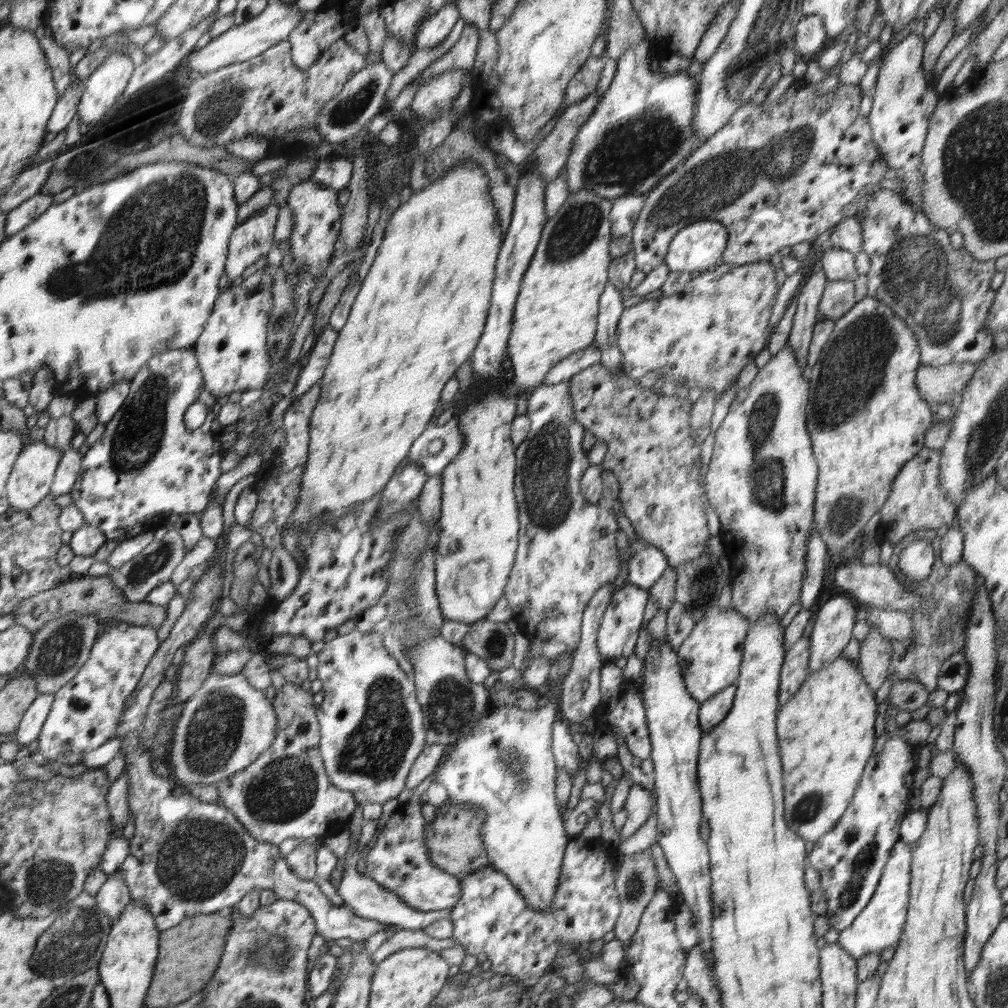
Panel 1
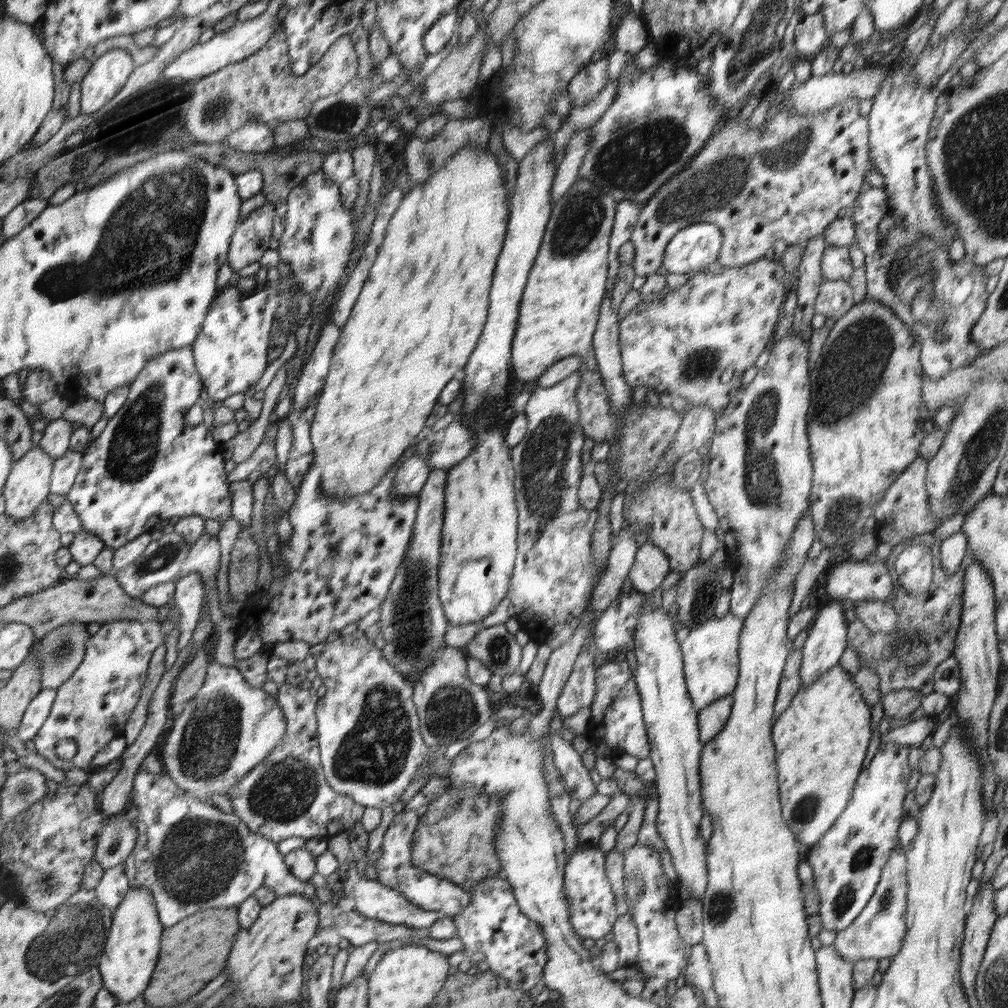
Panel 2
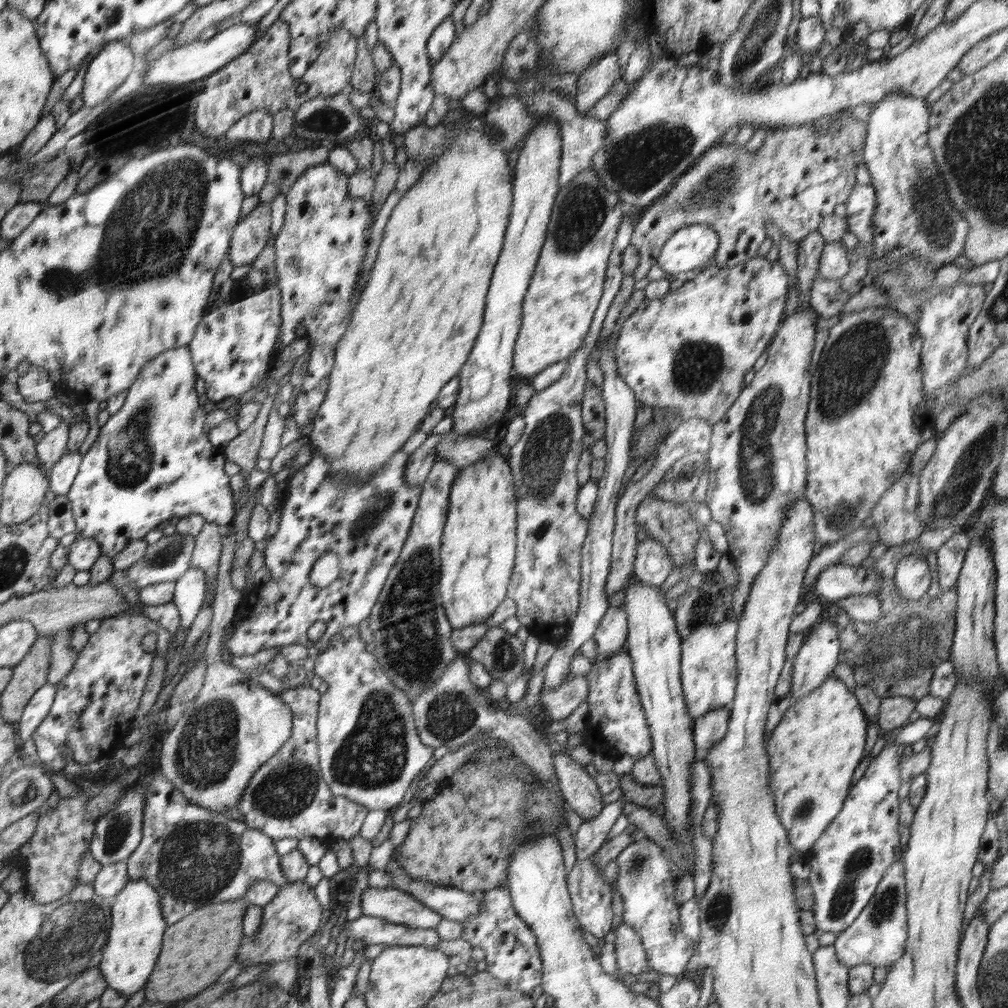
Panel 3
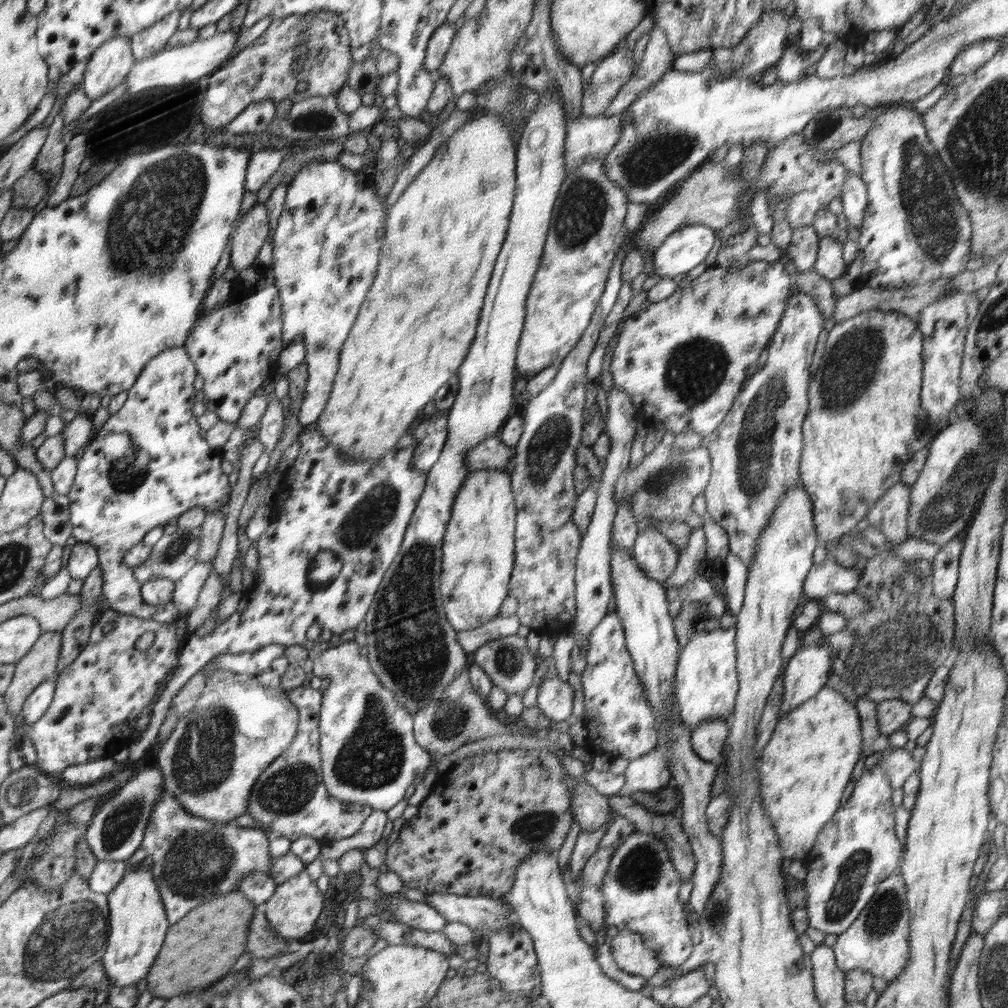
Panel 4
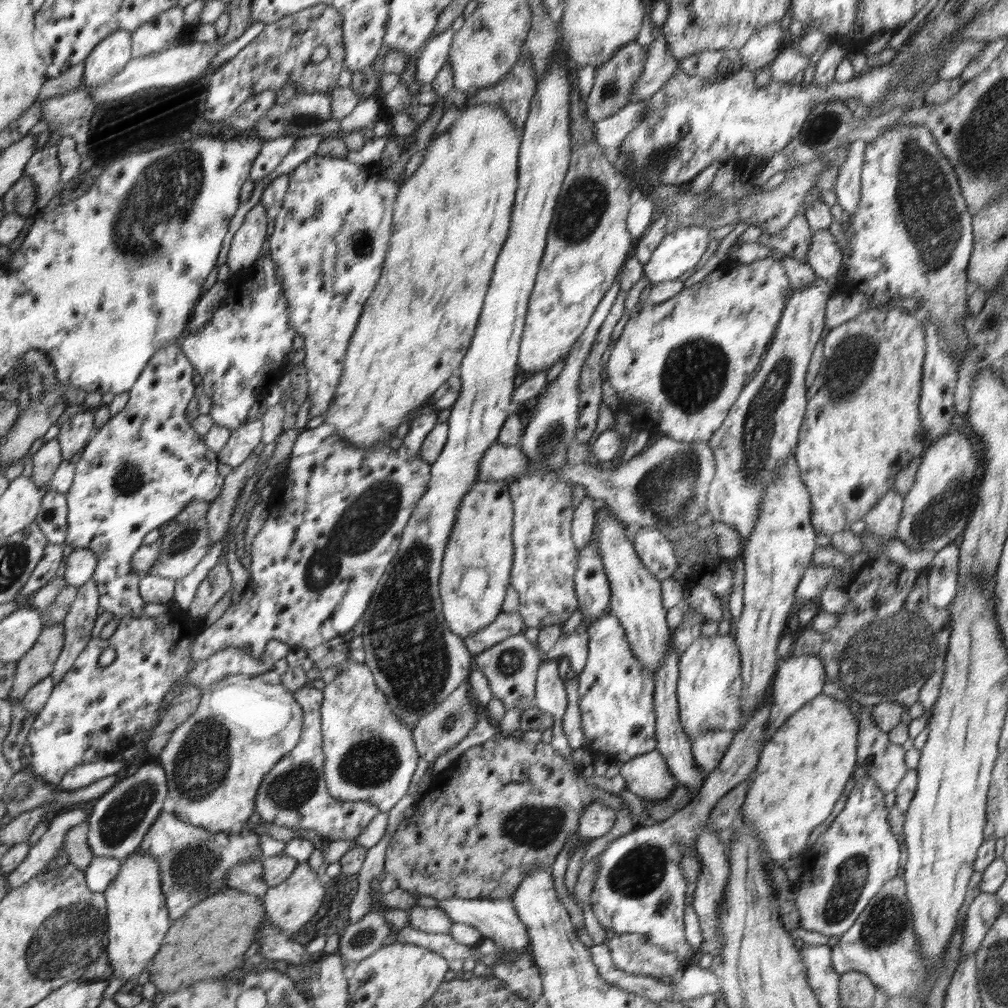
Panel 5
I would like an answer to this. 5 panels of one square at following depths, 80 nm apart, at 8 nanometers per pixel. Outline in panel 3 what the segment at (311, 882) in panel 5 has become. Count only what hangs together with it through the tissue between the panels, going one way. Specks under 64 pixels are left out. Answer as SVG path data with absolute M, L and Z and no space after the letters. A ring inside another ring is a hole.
M304 879L283 886L263 907L261 927L255 936L244 940L244 946L240 946L238 962L244 966L245 970L252 963L259 965L259 963L271 961L270 969L255 981L260 981L262 986L276 985L287 993L296 992L296 968L298 968L296 952L298 952L298 946L318 930L320 918L322 918L322 906L314 896L314 888L310 887Z

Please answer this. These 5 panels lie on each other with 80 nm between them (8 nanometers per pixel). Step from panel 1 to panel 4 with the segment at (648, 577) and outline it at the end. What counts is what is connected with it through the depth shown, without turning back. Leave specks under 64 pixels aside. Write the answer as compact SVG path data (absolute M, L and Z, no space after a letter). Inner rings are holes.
M654 528L640 530L631 552L640 570L661 583L672 576L680 553Z

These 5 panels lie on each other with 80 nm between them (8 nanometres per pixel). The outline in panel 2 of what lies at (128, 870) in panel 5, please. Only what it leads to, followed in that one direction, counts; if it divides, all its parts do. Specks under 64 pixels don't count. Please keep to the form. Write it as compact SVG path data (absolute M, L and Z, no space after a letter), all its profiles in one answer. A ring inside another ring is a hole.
M142 887L130 888L116 907L114 924L107 940L106 952L99 968L103 986L114 994L118 1004L134 1001L146 990L155 966L159 962L159 953L162 952L162 925L159 918L156 902L148 889Z

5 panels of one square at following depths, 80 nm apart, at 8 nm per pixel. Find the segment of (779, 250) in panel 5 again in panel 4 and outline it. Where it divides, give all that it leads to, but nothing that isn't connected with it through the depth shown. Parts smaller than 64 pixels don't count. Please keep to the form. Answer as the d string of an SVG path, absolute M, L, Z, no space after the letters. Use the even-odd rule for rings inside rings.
M813 225L795 228L792 231L792 240L788 243L788 258L796 265L799 272L808 272L814 268L814 261L818 256L820 238Z

